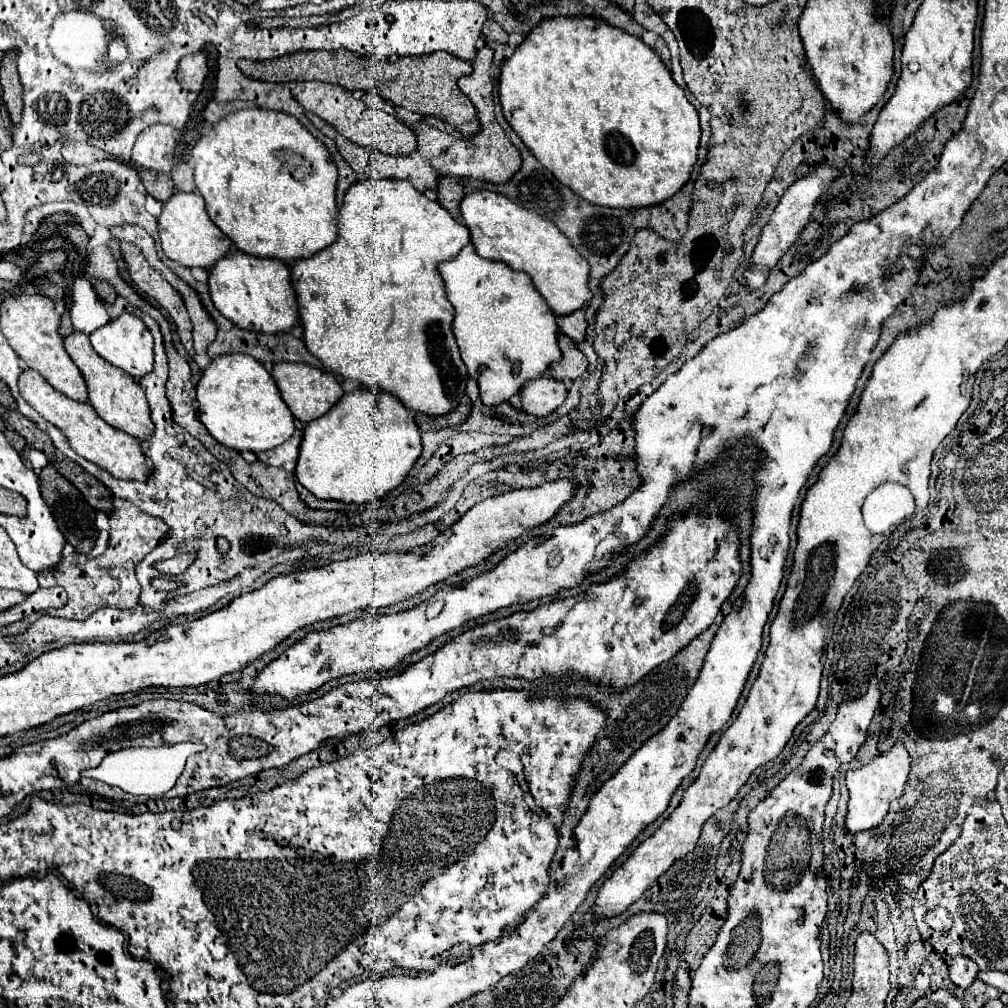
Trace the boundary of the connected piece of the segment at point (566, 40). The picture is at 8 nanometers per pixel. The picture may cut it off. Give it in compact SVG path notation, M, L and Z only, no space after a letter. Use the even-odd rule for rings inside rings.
M579 15L567 19L543 19L543 23L539 23L539 27L535 27L535 31L531 31L531 35L523 39L523 43L515 49L515 53L505 59L499 75L499 101L507 123L529 147L529 151L539 159L539 163L543 163L543 167L547 167L563 185L567 185L571 191L579 193L585 201L591 201L595 205L631 209L631 207L649 207L661 203L663 199L669 199L685 185L697 161L697 147L701 137L697 109L687 101L685 91L673 81L671 73L649 45L645 45L639 37L633 37L619 27L611 27L603 19L591 19Z

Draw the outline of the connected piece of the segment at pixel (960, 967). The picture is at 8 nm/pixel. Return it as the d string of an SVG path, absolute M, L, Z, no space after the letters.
M957 955L949 959L949 977L961 989L969 987L977 979L977 971L979 969L975 967L975 961L967 959L965 955Z

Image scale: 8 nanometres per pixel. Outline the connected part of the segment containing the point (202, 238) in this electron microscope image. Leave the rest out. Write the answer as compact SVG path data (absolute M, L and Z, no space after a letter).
M175 191L163 205L163 211L157 219L157 231L165 255L187 267L211 269L231 249L231 239L221 233L219 227L209 219L205 211L205 201L197 193Z

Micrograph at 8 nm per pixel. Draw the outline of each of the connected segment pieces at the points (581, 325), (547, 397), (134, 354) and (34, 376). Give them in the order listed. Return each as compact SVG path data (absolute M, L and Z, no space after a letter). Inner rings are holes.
M575 311L575 313L571 313L571 315L557 317L557 325L559 325L559 331L563 331L563 333L565 333L567 337L571 337L575 343L585 337L587 321L585 321L585 313L583 313L583 311Z
M539 377L539 379L531 379L531 383L525 383L523 391L519 391L519 397L523 401L525 413L547 417L559 405L563 405L567 397L567 389L561 381L553 377Z
M123 313L121 317L99 327L97 331L93 331L89 335L89 339L91 339L91 345L97 355L101 355L111 365L129 373L133 379L141 379L143 375L147 375L153 369L153 337L147 331L145 323L131 313Z
M25 369L19 375L17 383L19 383L19 391L21 391L23 399L27 403L31 403L39 411L39 415L43 415L49 423L53 423L55 427L59 427L63 431L63 435L67 437L67 441L75 449L75 453L79 453L87 461L107 469L111 475L115 475L119 479L147 479L147 475L149 475L147 459L139 447L139 441L115 427L111 427L109 423L105 423L89 403L73 401L73 399L65 397L63 393L55 391L33 369Z

